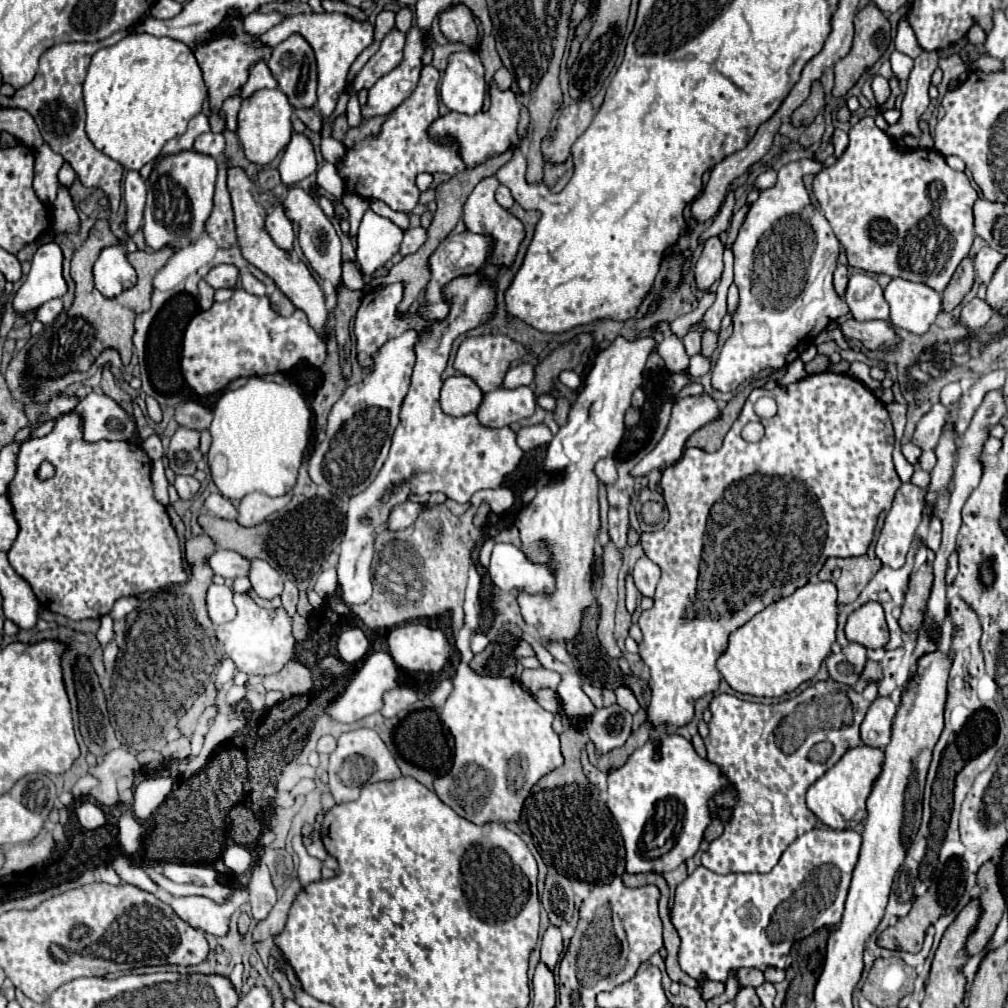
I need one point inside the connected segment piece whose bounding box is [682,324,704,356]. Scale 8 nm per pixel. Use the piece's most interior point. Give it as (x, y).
(692, 340)

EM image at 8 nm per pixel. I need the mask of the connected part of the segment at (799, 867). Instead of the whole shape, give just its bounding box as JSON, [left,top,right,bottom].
[670,828,862,982]

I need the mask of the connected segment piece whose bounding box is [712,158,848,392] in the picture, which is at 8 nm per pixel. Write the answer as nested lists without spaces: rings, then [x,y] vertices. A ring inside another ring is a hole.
[[[812,158],[782,166],[778,172],[778,182],[760,192],[760,198],[750,206],[738,232],[734,242],[734,284],[740,292],[740,304],[732,318],[734,332],[726,340],[712,370],[712,386],[720,392],[734,392],[740,384],[752,380],[762,370],[786,368],[810,344],[814,344],[814,338],[828,326],[830,320],[838,320],[848,312],[846,302],[836,296],[832,286],[832,272],[838,264],[840,242],[824,214],[812,206],[802,182],[804,174],[816,172],[814,166],[816,162]]]

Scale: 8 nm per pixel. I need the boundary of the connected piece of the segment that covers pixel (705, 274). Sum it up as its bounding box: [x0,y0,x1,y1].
[694,238,724,292]

